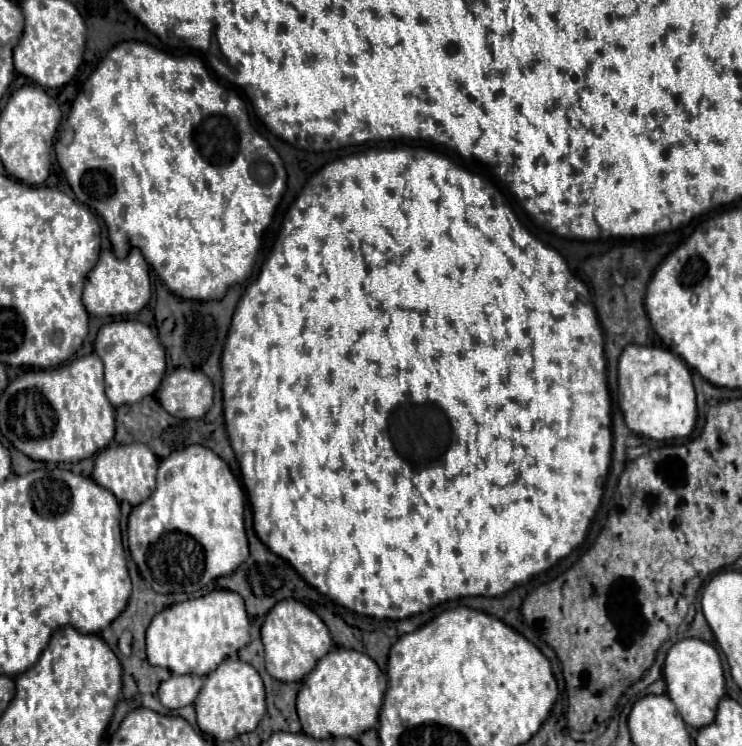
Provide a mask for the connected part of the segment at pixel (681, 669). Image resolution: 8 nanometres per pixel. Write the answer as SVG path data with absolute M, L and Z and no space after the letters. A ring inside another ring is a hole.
M694 637L674 643L666 655L664 681L666 681L666 695L674 701L678 713L690 727L700 729L712 723L716 715L716 703L724 697L724 673L720 655L714 649L714 645Z

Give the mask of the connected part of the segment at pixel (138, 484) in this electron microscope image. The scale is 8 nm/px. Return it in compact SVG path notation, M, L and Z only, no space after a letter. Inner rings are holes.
M144 443L110 445L96 455L92 479L100 483L100 487L108 487L108 491L112 491L118 501L128 501L130 505L136 505L148 499L156 489L156 471L158 471L158 459Z

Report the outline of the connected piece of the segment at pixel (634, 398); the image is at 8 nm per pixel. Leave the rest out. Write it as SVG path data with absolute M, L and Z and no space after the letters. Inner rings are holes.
M628 345L618 363L620 411L628 429L654 441L686 437L696 425L696 393L684 359L668 349Z

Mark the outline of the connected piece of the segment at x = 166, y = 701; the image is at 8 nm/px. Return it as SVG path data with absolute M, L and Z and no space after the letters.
M172 675L158 687L158 699L168 709L180 709L194 703L202 687L200 675Z

